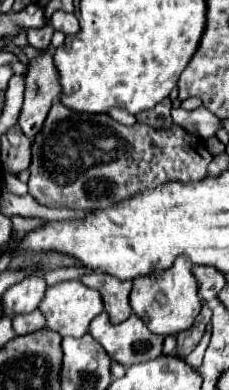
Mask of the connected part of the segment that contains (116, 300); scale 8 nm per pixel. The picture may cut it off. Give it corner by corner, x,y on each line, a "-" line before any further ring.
92,272
84,278
84,284
100,290
104,310
108,312
110,322
120,324
130,316
130,312
132,312
130,302
128,302
128,294
130,294
130,288
132,288
130,280
122,282
114,276
110,276
110,274
94,274

